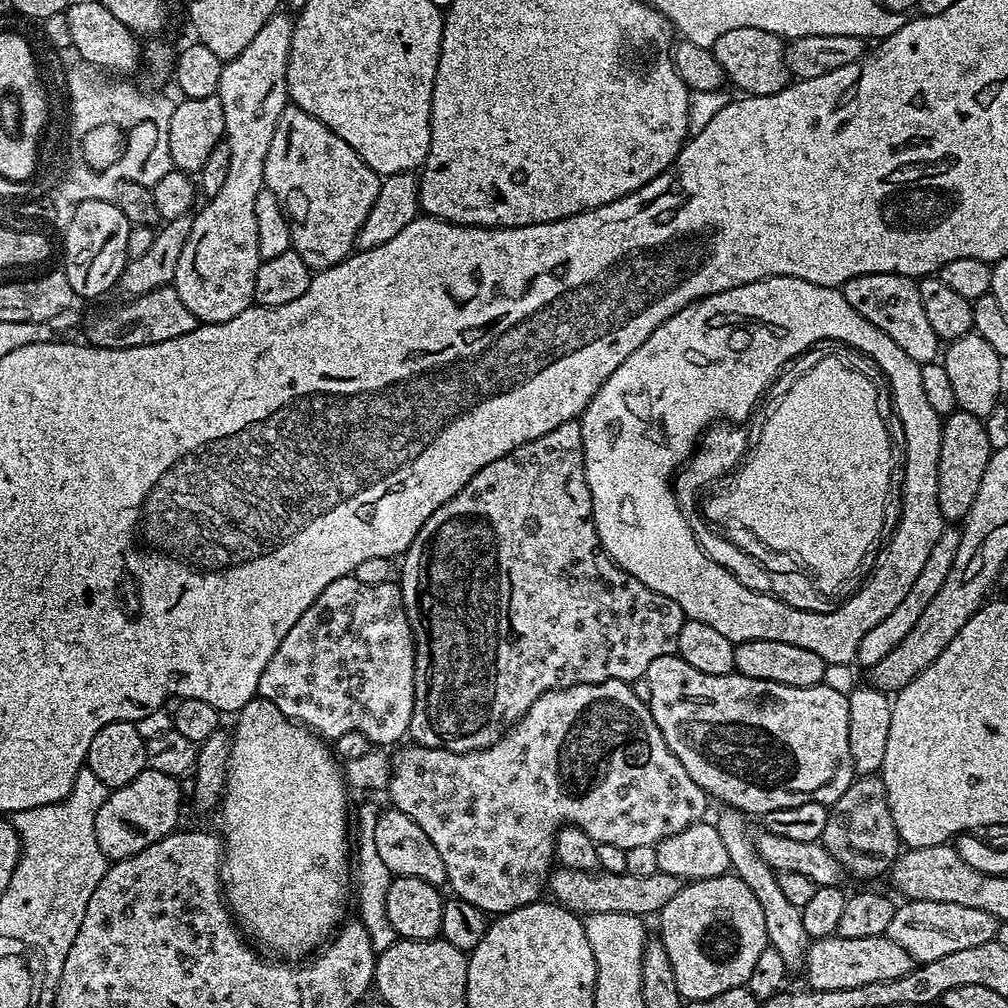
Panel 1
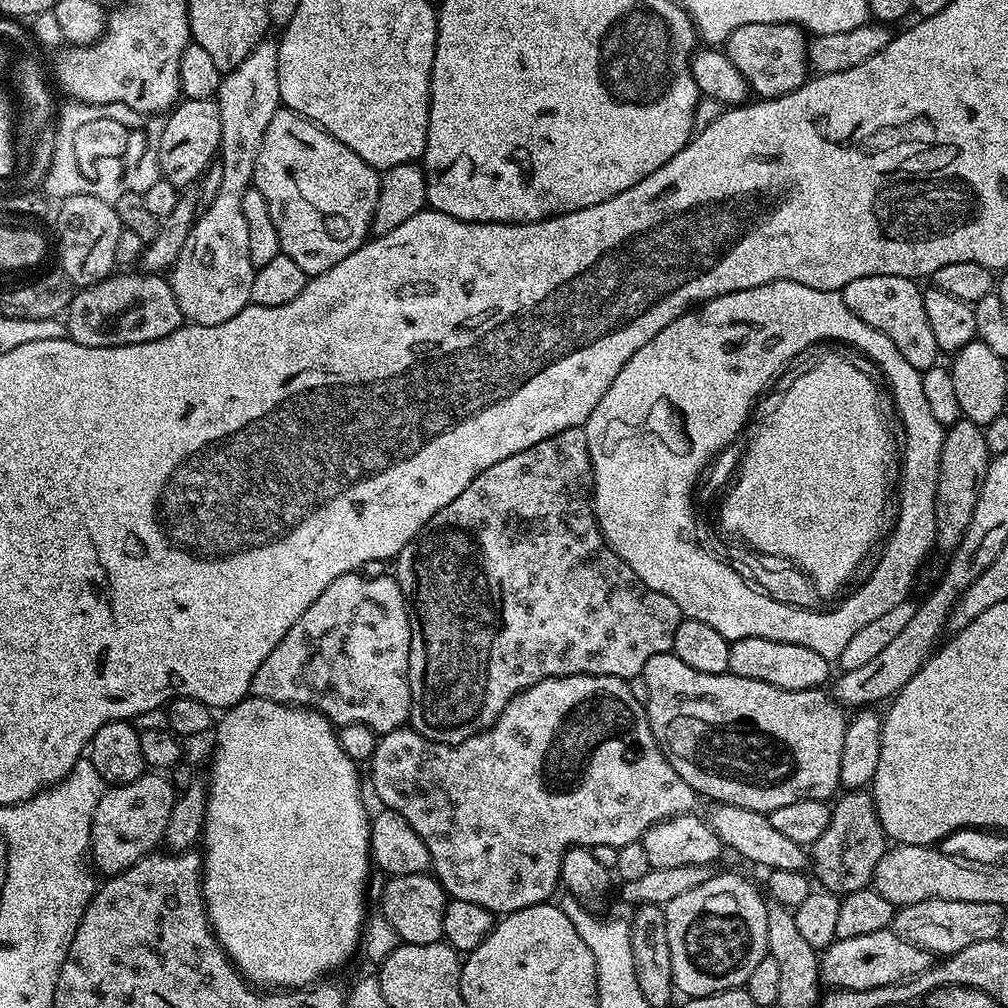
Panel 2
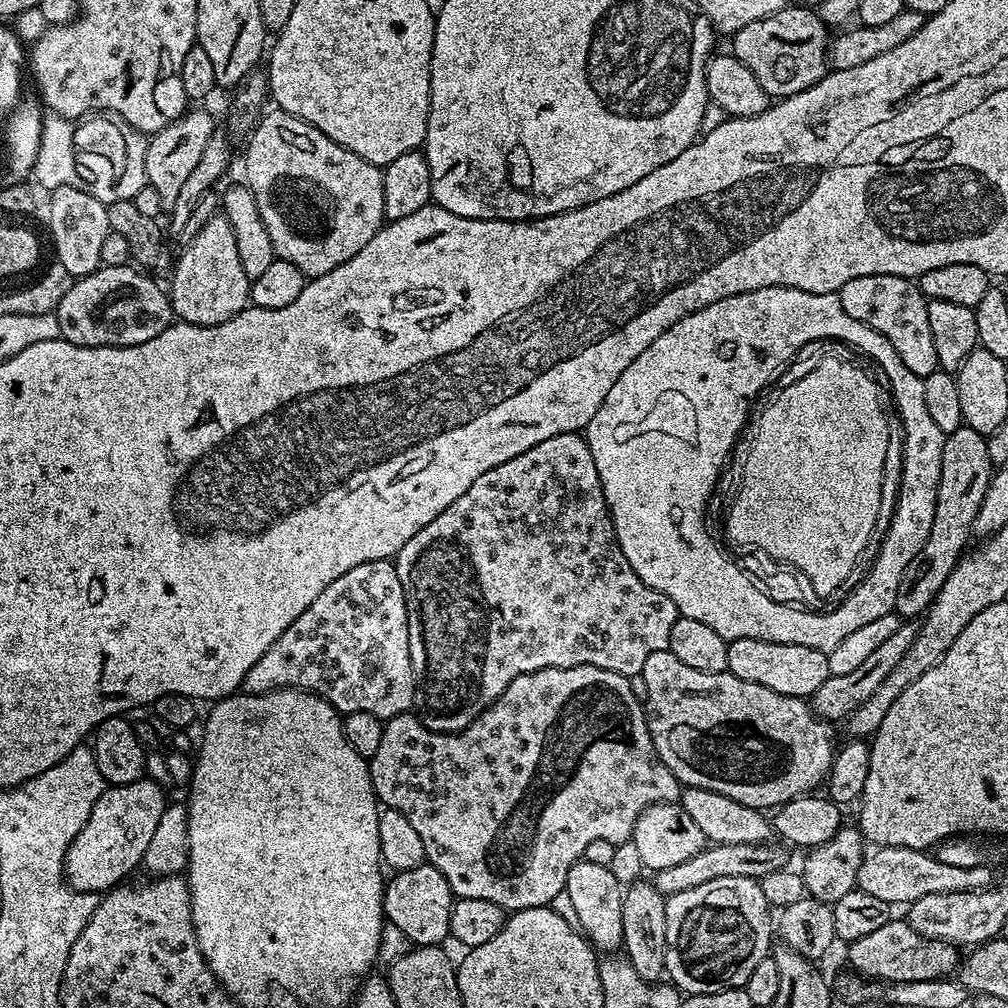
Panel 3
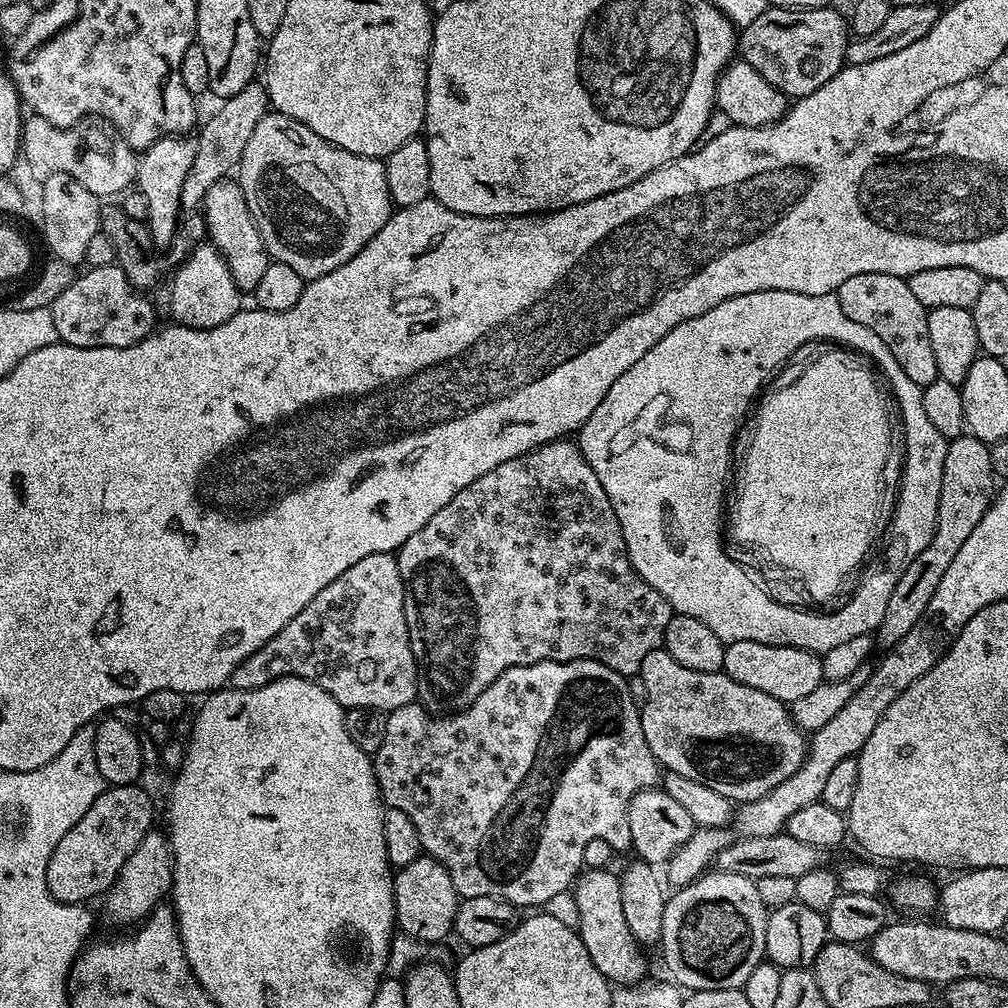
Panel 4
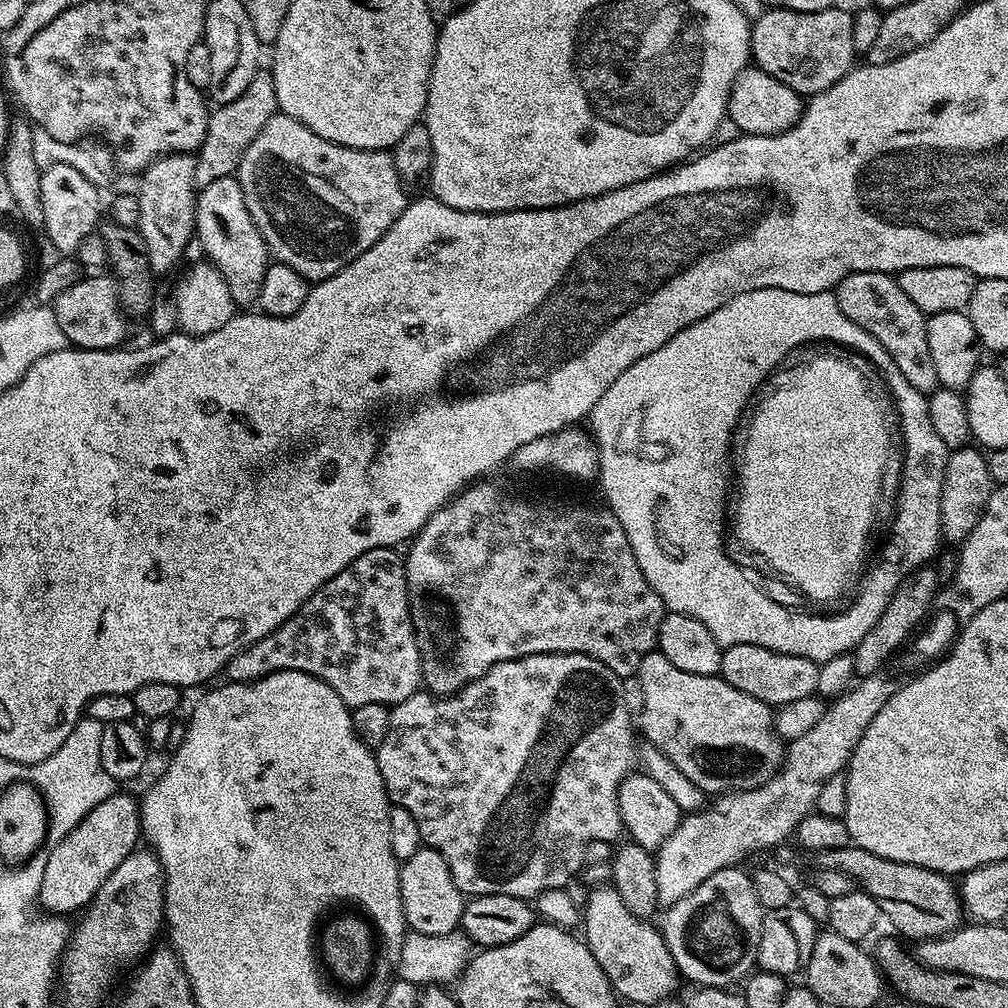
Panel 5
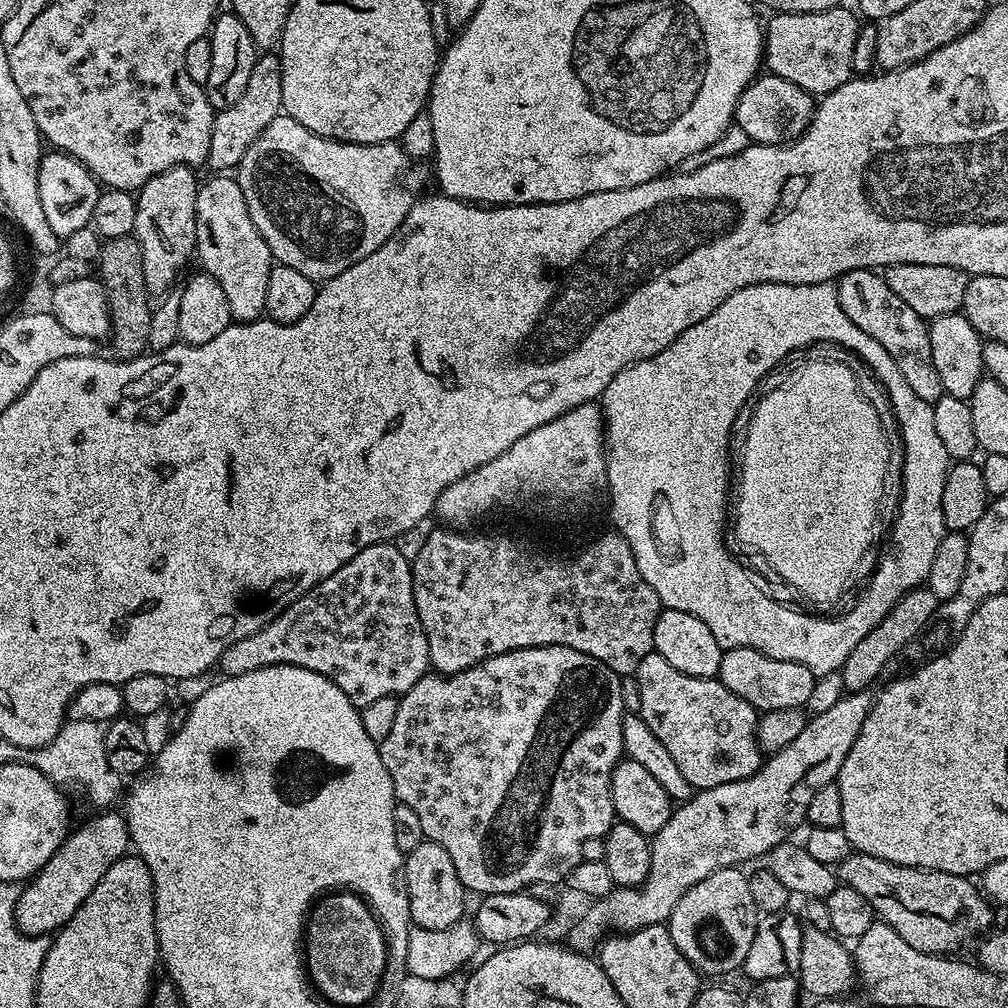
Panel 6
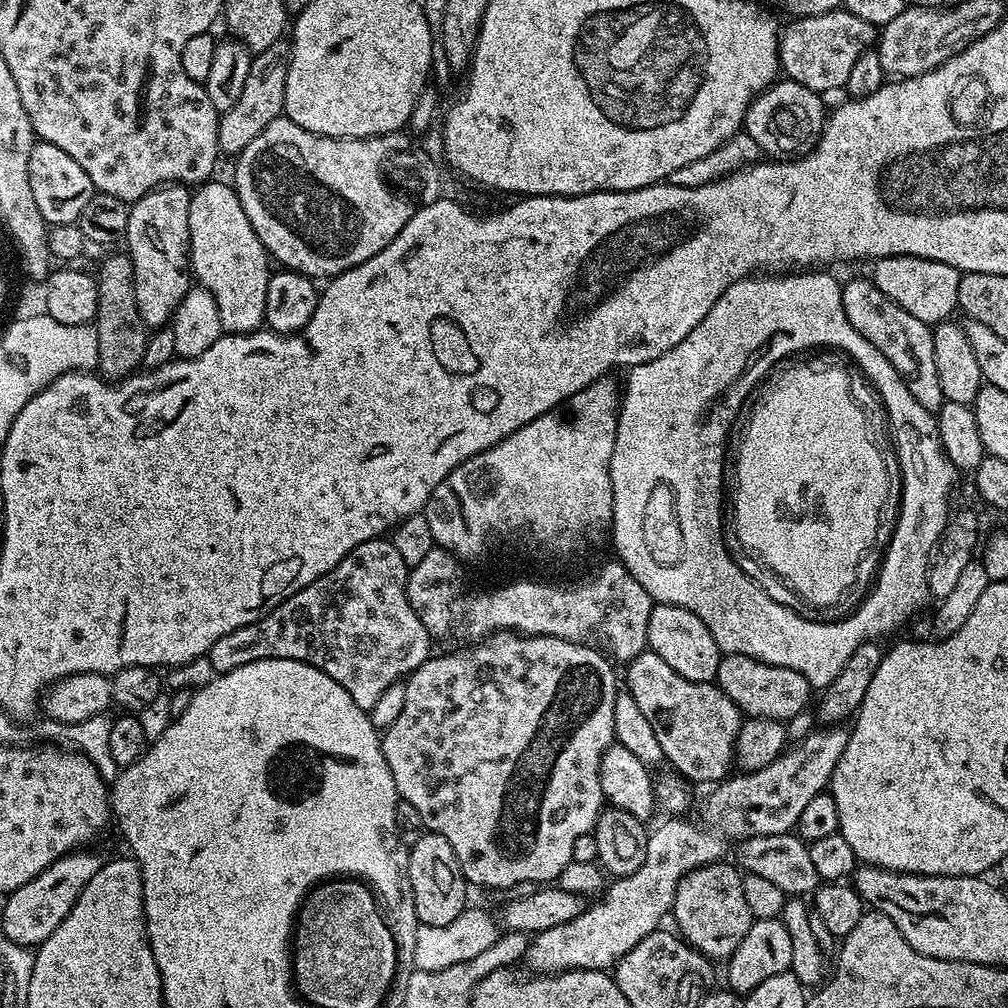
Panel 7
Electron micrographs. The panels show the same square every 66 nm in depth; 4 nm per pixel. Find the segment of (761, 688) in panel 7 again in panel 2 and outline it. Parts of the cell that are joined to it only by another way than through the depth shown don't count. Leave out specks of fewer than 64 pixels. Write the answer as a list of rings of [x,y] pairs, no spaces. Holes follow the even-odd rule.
[[[742,638],[731,641],[728,649],[728,672],[738,678],[770,682],[770,686],[778,686],[782,690],[810,690],[829,683],[829,660],[822,658],[818,650],[810,650],[810,646],[794,646],[794,642],[774,642],[770,638]]]

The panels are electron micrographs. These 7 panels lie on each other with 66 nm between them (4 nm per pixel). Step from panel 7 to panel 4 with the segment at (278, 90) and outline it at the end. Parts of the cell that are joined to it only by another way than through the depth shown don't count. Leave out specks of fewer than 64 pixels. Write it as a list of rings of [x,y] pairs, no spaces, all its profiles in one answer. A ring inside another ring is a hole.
[[[260,82],[247,84],[242,90],[238,90],[238,94],[227,97],[221,104],[224,105],[205,124],[203,121],[199,125],[198,133],[200,132],[200,136],[195,137],[194,166],[190,166],[190,174],[186,174],[186,182],[182,182],[181,209],[199,209],[206,198],[206,190],[210,190],[210,186],[214,186],[214,182],[229,179],[239,169],[242,150],[246,150],[246,142],[250,142],[250,134],[254,134],[254,126],[258,126],[258,122],[262,122],[262,118],[267,116],[270,111],[268,91],[264,89],[263,83]]]

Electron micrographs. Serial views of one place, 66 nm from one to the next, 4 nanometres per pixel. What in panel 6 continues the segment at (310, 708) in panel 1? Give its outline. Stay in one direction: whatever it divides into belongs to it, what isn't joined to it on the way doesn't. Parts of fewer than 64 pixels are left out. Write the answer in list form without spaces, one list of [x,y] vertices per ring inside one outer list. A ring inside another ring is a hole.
[[[392,542],[366,546],[350,562],[343,564],[330,578],[318,582],[304,596],[299,596],[282,614],[278,614],[262,630],[238,638],[220,656],[219,671],[224,676],[250,674],[250,670],[262,670],[275,664],[289,664],[322,674],[355,708],[370,706],[378,698],[404,695],[429,671],[428,643],[422,630],[422,622],[414,606],[412,589],[412,566],[409,557],[404,557]]]

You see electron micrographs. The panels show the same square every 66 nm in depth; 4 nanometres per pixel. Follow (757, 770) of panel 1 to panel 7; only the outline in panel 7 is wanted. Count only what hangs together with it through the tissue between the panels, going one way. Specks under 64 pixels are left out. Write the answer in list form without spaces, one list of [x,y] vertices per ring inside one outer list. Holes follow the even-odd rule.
[[[650,650],[627,661],[626,668],[626,691],[638,702],[654,734],[658,734],[658,746],[662,746],[665,761],[672,763],[677,768],[673,769],[688,782],[697,780],[711,785],[725,779],[734,764],[736,739],[742,723],[742,713],[736,703],[726,698],[715,683],[699,684],[682,678],[682,674],[670,670],[670,666]]]

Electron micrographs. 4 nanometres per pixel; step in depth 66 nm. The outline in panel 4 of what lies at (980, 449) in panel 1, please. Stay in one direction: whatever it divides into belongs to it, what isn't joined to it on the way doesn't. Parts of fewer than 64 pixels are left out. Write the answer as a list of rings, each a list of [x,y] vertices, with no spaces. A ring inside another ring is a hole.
[[[970,434],[956,436],[948,441],[946,462],[942,462],[942,490],[938,494],[938,518],[936,529],[922,554],[906,566],[902,578],[898,578],[898,586],[894,586],[894,594],[890,594],[890,602],[886,605],[886,618],[882,618],[879,628],[874,633],[874,640],[881,649],[895,649],[896,643],[918,623],[925,619],[930,598],[934,598],[934,590],[938,590],[938,582],[942,582],[942,574],[946,574],[946,566],[954,562],[958,549],[970,538],[974,526],[982,522],[982,514],[986,514],[998,480],[990,466],[990,447]]]

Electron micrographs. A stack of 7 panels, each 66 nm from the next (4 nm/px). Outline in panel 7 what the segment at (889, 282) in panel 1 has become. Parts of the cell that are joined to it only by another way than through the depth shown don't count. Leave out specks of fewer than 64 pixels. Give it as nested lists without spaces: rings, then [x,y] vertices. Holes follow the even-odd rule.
[[[871,278],[864,280],[852,280],[843,285],[842,306],[846,310],[846,318],[850,318],[850,326],[866,338],[873,346],[878,346],[886,357],[886,362],[894,368],[914,396],[926,411],[939,412],[945,399],[942,394],[942,386],[938,383],[938,368],[934,366],[934,338],[932,328],[924,324],[914,314],[902,310],[878,286]]]

